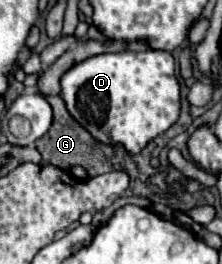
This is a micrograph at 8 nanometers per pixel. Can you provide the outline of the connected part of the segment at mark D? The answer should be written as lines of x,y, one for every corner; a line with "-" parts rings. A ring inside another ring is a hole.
126,50
92,56
62,76
60,96
72,118
96,140
124,144
130,154
140,152
180,116
180,84
174,76
174,58
166,50

